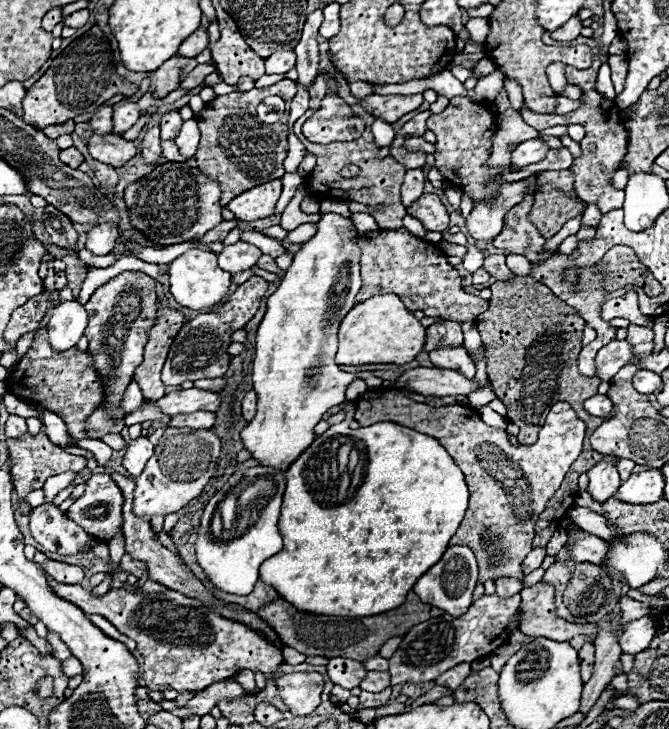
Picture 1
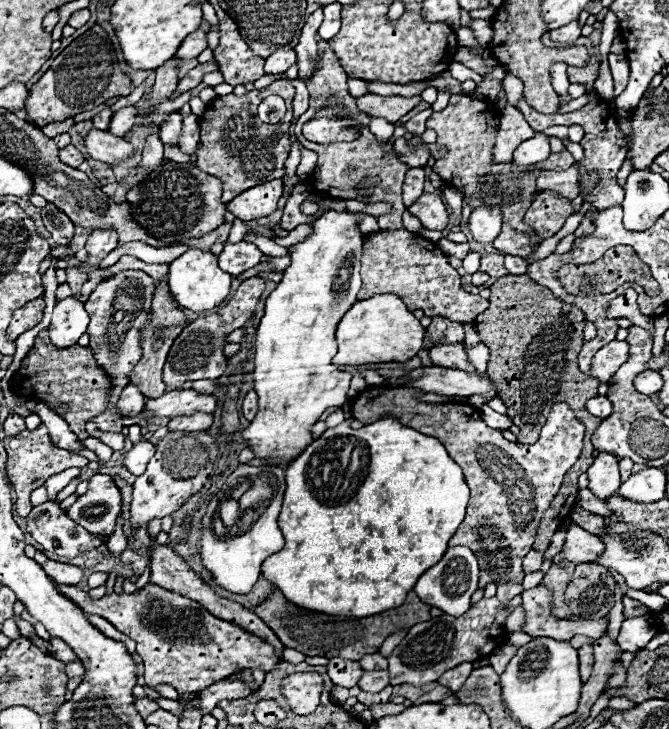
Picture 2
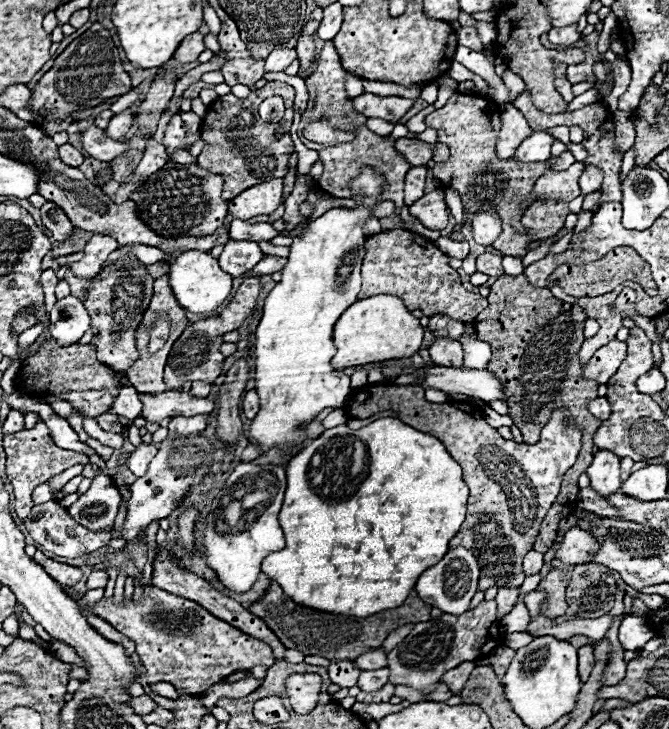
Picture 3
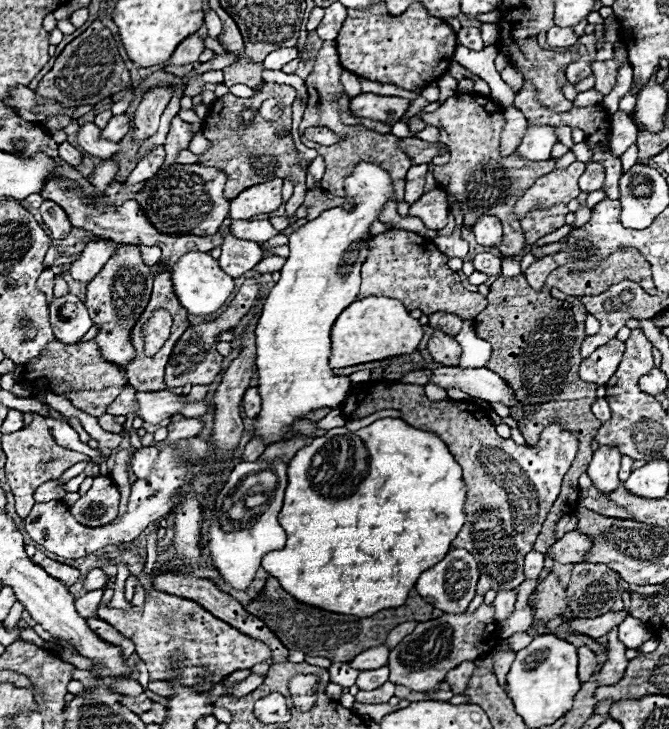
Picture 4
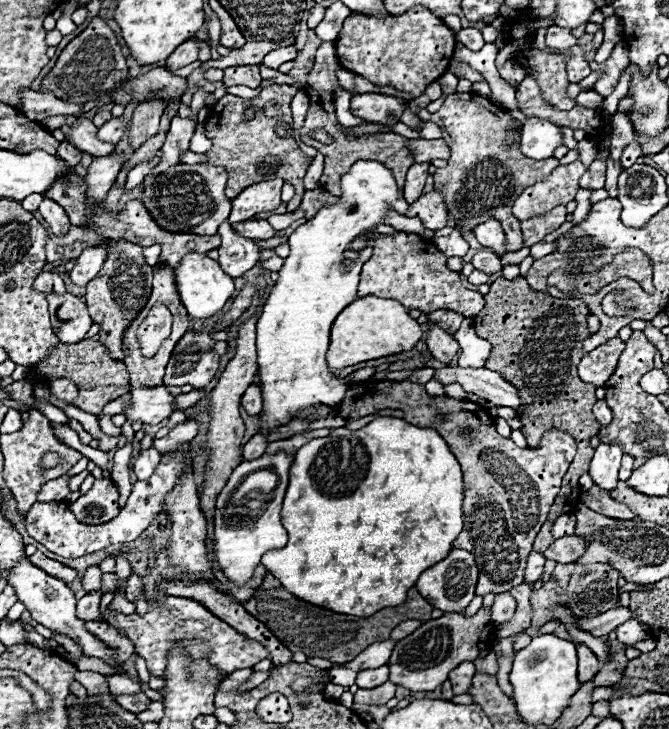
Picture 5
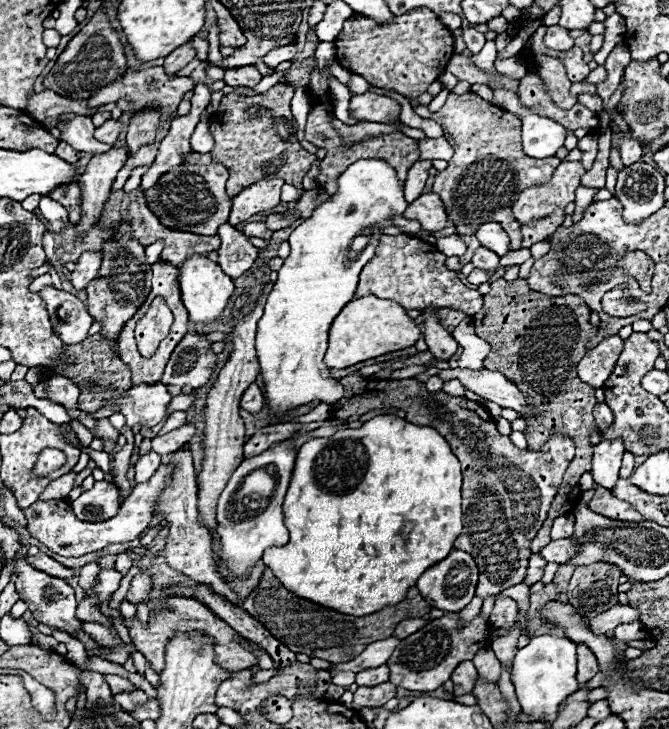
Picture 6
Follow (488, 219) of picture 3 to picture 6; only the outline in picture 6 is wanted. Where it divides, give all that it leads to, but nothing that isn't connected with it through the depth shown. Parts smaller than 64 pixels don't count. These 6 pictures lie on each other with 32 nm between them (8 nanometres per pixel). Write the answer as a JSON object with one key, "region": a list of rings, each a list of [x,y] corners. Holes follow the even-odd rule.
{"region":[[[486,222],[476,230],[476,238],[484,248],[492,248],[498,256],[504,256],[508,252],[508,236],[500,228],[498,222]]]}

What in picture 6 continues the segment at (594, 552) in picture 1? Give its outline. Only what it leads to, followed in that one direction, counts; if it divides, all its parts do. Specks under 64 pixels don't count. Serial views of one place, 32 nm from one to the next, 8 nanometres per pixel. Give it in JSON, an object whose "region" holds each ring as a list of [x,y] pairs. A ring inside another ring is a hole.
{"region":[[[562,538],[562,540],[552,540],[540,554],[548,562],[566,564],[572,556],[576,556],[576,552],[580,552],[580,542],[572,538]]]}

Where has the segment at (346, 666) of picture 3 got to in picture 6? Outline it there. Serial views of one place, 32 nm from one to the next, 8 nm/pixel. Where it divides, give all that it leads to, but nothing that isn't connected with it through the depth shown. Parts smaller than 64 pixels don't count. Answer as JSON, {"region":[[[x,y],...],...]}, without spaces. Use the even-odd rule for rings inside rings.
{"region":[[[332,672],[332,684],[336,684],[336,686],[350,686],[350,684],[354,684],[354,672]]]}

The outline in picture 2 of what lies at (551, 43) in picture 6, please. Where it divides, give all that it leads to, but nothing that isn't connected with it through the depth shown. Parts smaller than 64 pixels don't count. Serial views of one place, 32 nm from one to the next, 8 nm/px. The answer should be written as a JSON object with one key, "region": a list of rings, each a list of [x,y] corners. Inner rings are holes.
{"region":[[[572,20],[572,24],[566,24],[564,28],[558,28],[558,30],[550,30],[550,38],[554,42],[574,42],[576,38],[580,36],[580,22],[578,20]]]}

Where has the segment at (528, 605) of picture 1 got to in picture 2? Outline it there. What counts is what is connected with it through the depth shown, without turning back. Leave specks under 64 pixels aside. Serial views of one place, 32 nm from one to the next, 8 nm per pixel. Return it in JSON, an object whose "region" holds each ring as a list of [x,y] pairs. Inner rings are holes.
{"region":[[[542,584],[522,592],[522,608],[526,612],[526,622],[524,622],[522,632],[530,634],[534,638],[546,636],[546,638],[556,638],[556,640],[564,642],[576,634],[584,634],[584,636],[596,640],[608,626],[606,618],[580,620],[580,622],[556,618],[552,614],[552,590],[544,588]]]}

